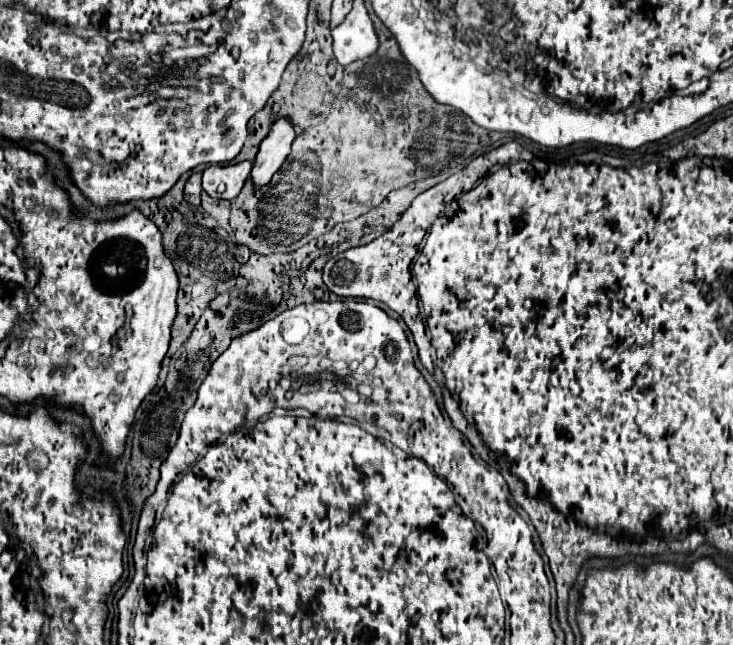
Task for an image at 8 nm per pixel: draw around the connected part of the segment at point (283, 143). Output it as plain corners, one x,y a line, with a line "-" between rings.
278,118
270,126
270,134
262,140
254,168
252,168
252,182
254,186
268,184
274,172
278,172
278,166
284,164
286,156
290,154
290,144
294,142
294,126
290,118

